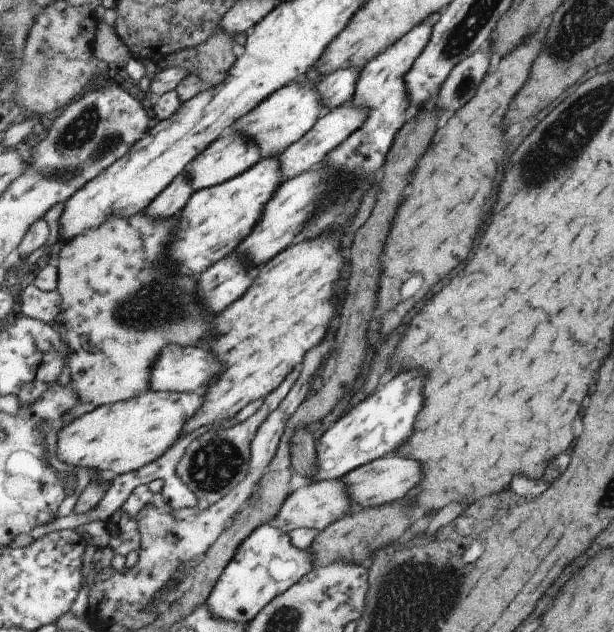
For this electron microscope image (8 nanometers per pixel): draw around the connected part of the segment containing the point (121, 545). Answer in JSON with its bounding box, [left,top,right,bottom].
[106,484,153,556]

